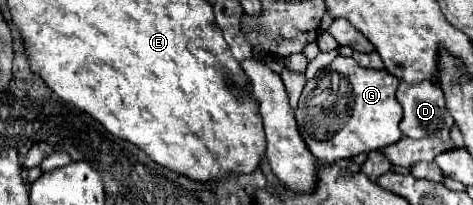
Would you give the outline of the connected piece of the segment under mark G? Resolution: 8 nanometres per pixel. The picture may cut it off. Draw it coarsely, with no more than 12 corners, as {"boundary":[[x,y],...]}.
{"boundary":[[334,58],[306,82],[300,134],[322,164],[402,138],[400,80]]}

